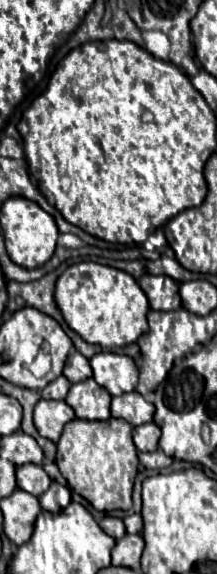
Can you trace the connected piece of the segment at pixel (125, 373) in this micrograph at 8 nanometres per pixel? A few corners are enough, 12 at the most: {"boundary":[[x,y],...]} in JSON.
{"boundary":[[111,351],[91,359],[93,379],[111,395],[135,391],[139,369]]}

